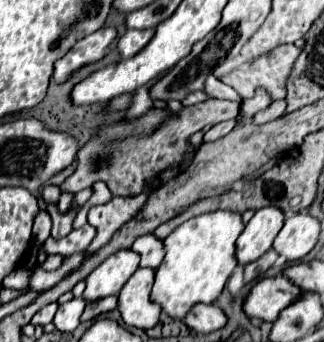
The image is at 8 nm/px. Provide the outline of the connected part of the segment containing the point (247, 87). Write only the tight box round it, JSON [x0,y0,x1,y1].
[222,43,300,99]

